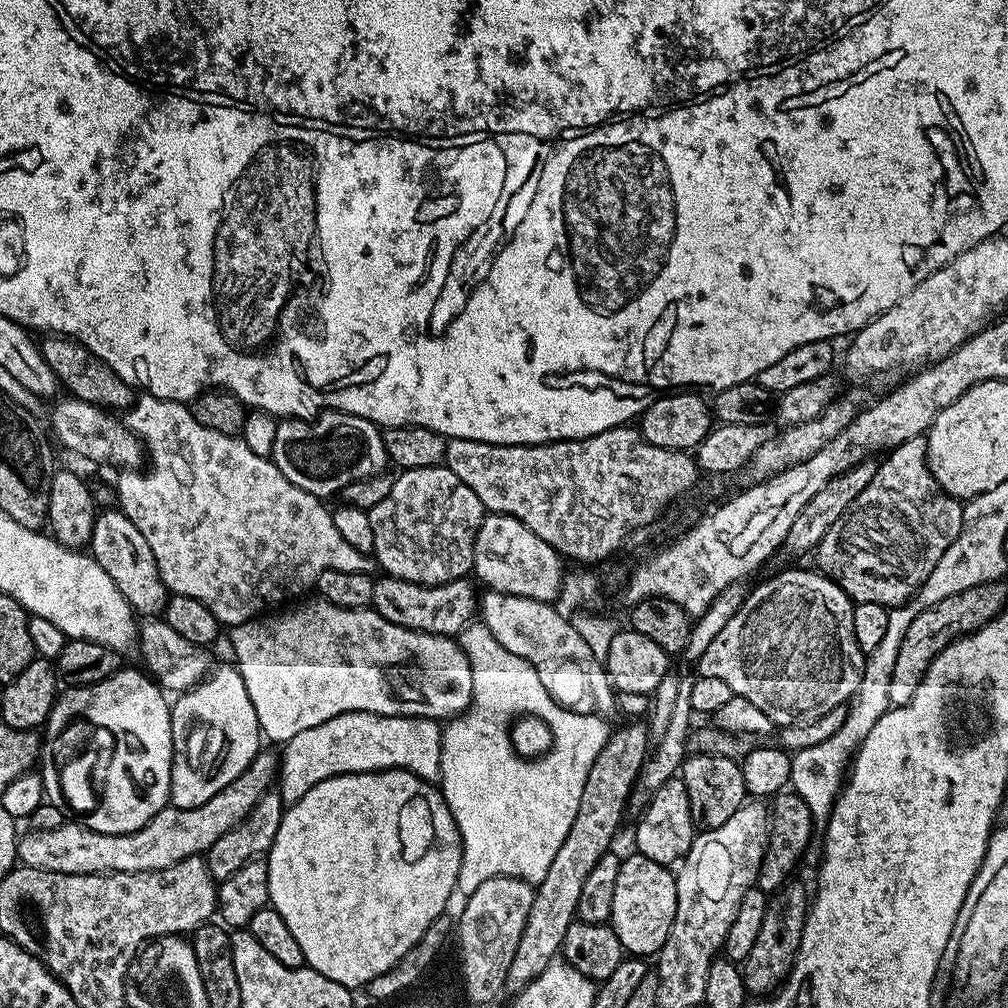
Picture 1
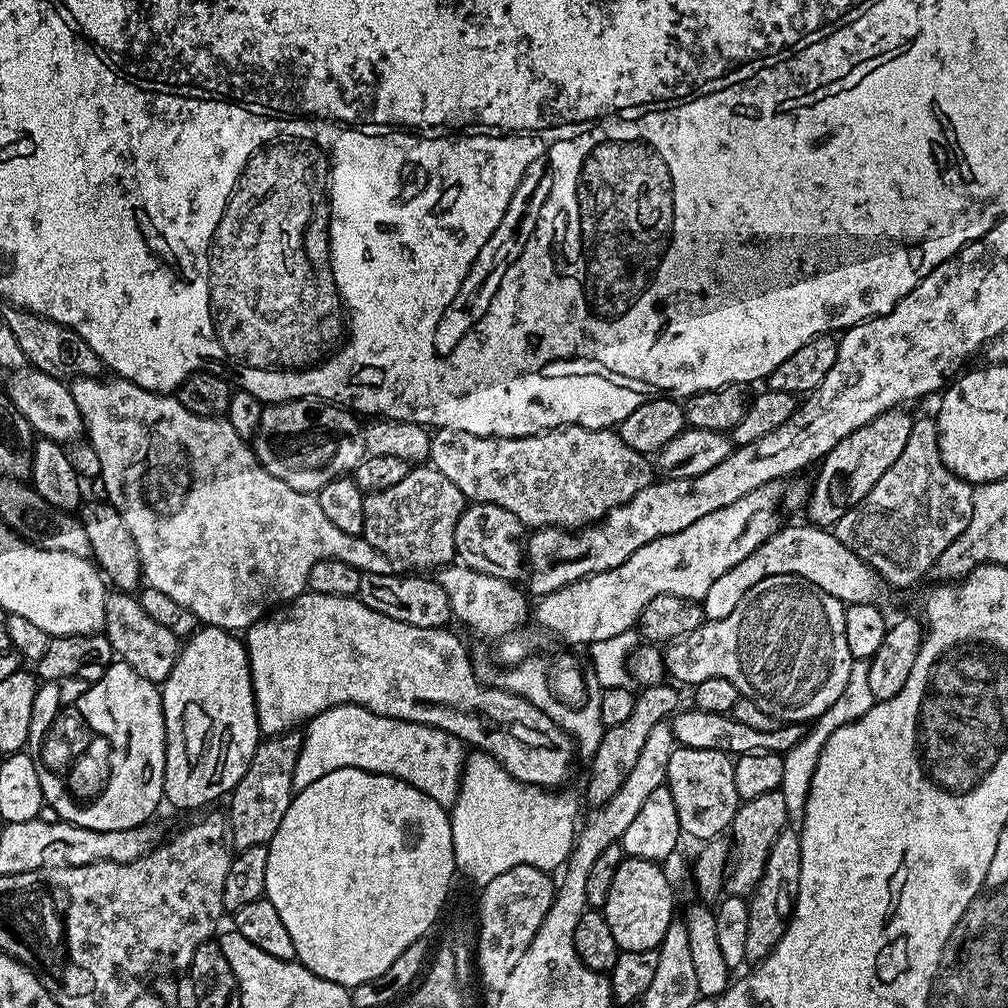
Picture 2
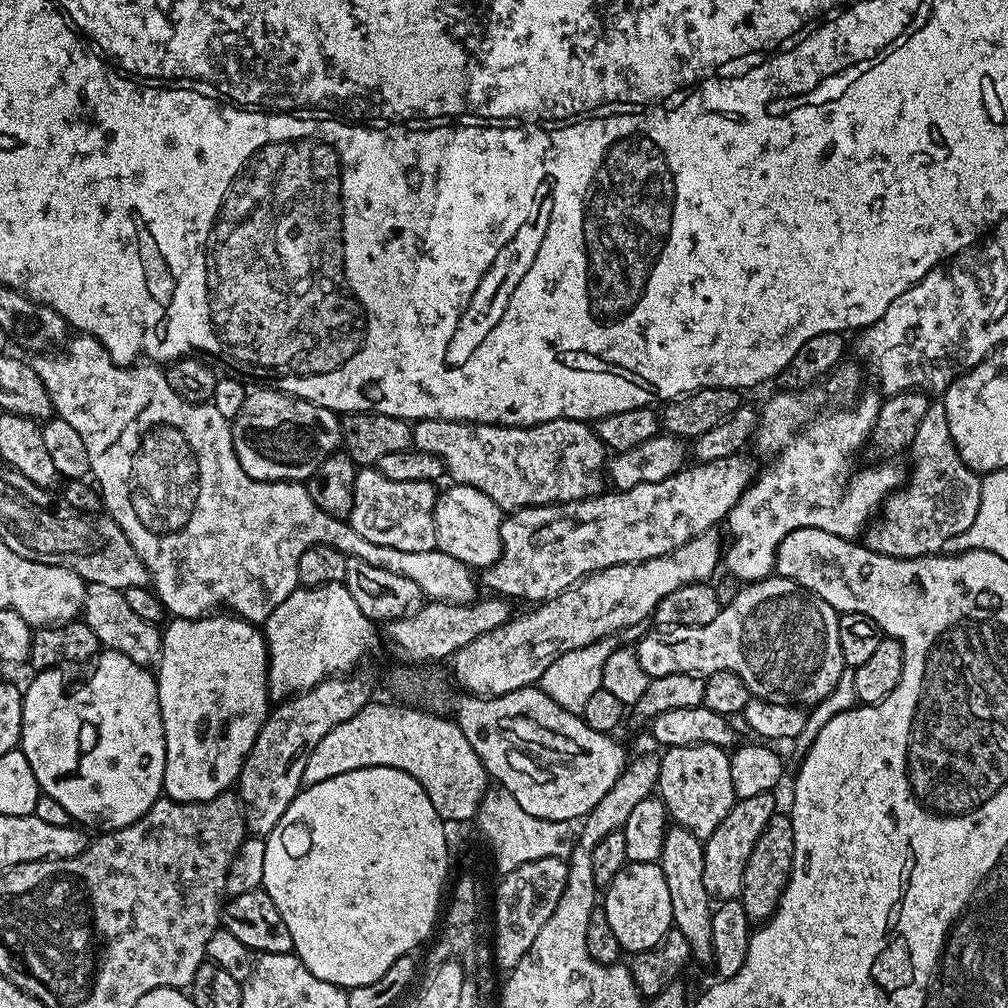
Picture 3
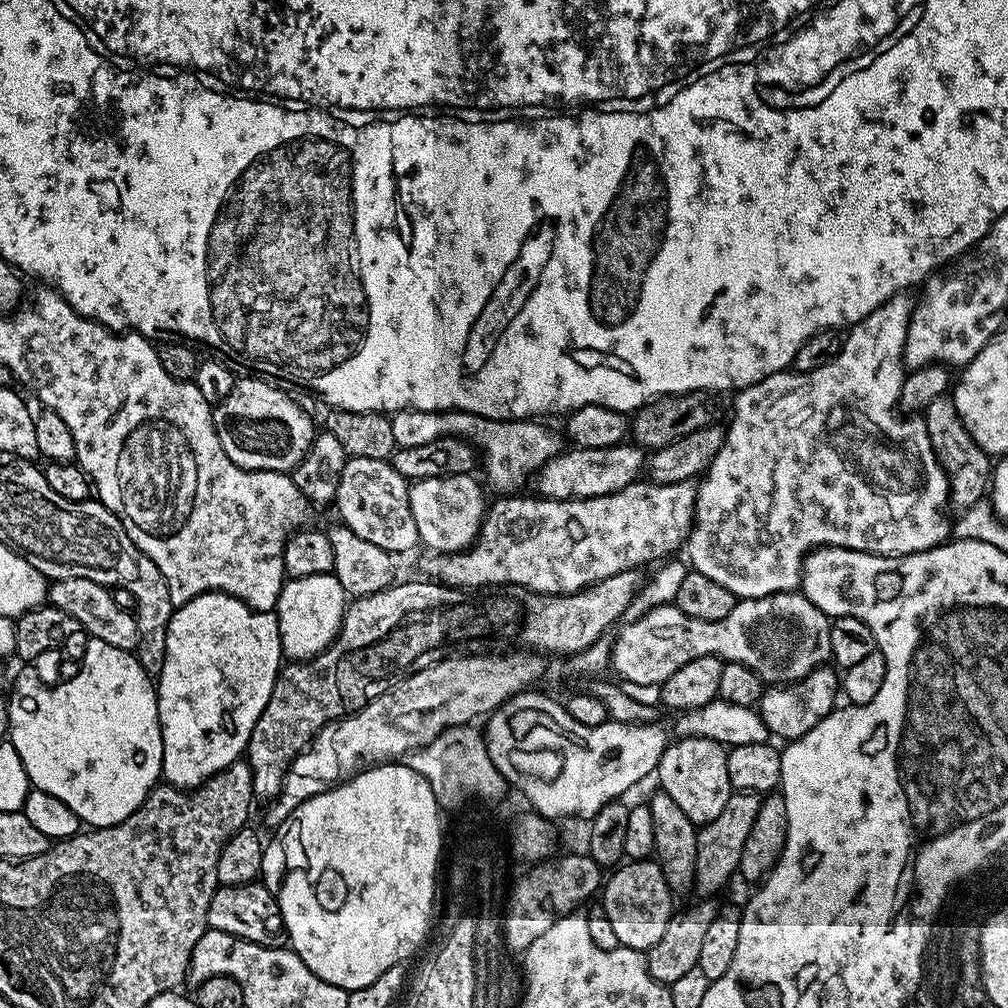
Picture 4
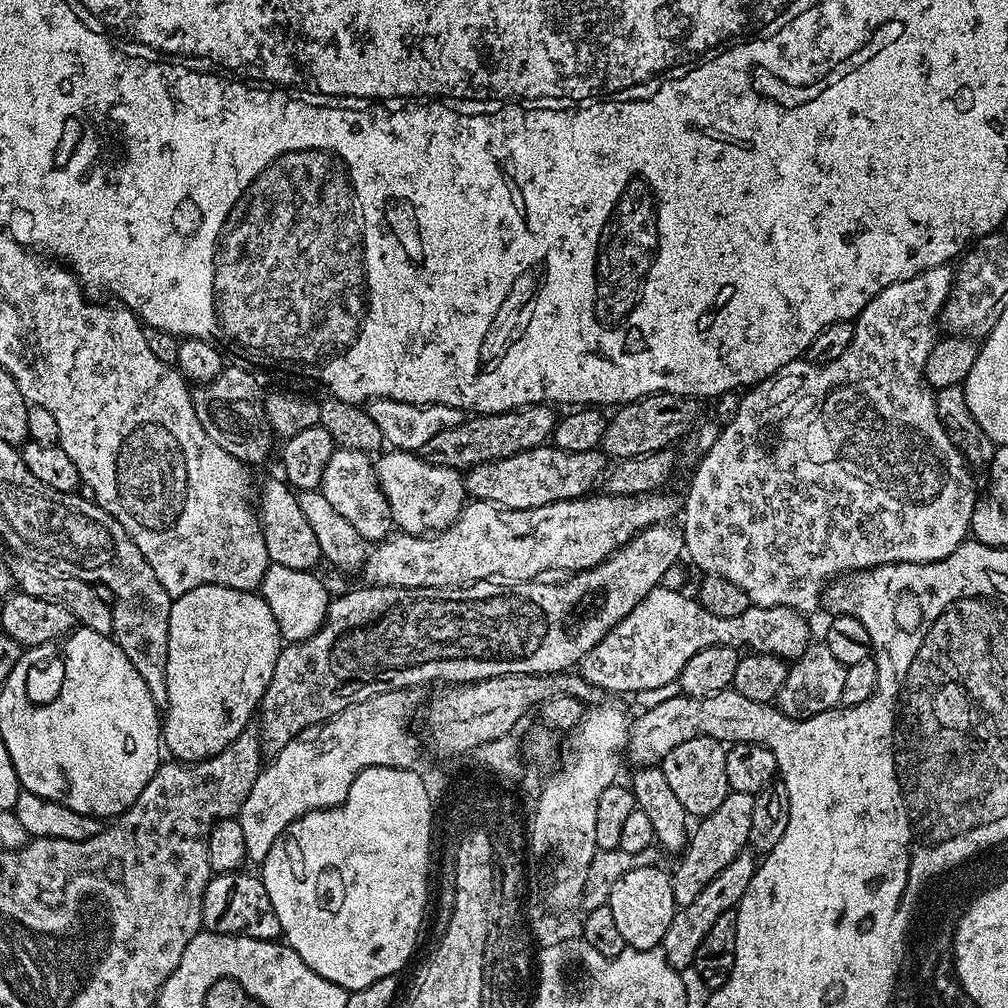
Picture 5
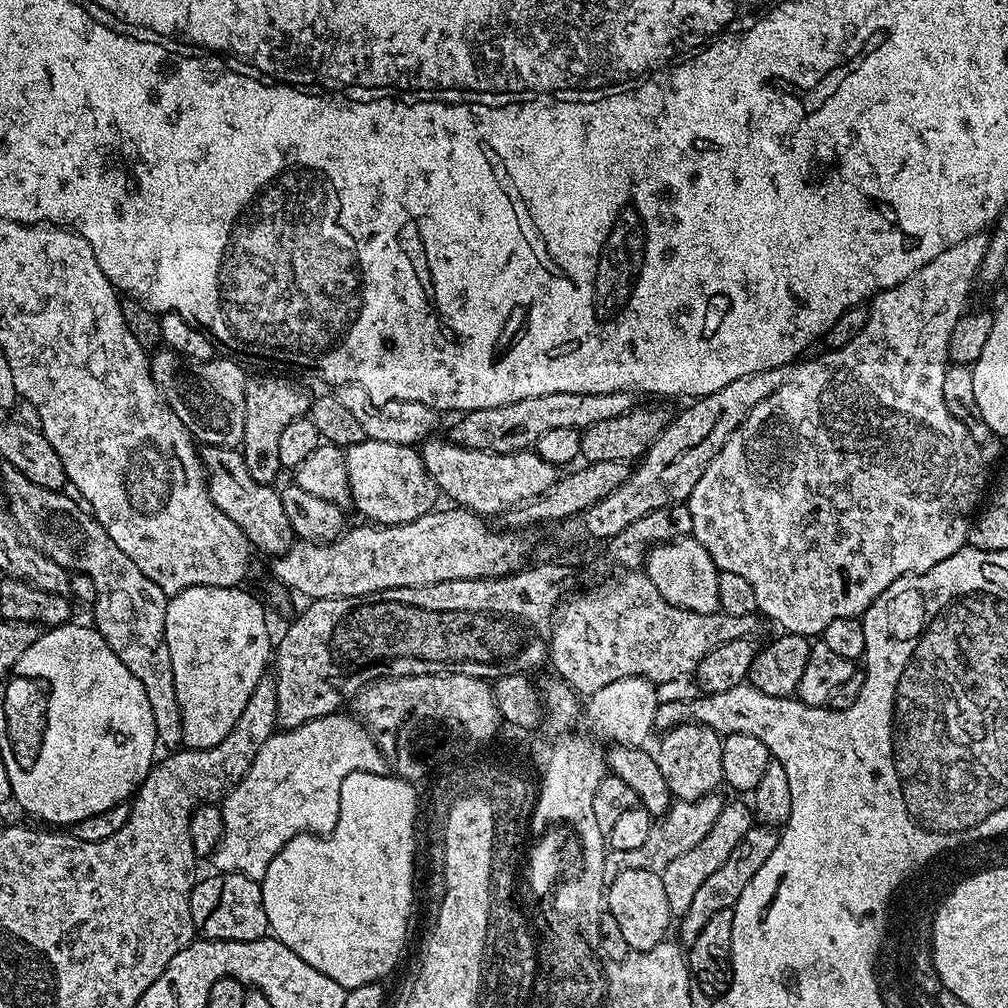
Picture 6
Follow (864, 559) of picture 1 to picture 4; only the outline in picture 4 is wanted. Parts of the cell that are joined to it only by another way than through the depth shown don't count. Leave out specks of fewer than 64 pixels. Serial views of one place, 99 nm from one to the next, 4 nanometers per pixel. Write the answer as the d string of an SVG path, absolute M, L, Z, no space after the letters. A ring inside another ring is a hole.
M945 394L934 398L934 402L930 402L930 406L924 409L922 419L926 422L930 442L936 451L936 459L943 464L944 472L948 475L951 507L960 508L959 510L973 508L978 501L985 499L989 491L993 461L988 453L978 446L978 442L974 442L974 438L960 421L951 395Z

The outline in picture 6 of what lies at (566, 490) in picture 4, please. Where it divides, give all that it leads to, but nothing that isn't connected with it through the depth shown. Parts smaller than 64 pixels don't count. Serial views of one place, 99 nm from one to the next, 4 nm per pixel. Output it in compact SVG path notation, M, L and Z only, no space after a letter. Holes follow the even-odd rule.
M429 438L418 451L437 489L449 496L453 505L468 508L485 518L499 517L511 508L529 504L556 485L557 465L546 462L535 450L526 452L483 452L470 450L443 439Z

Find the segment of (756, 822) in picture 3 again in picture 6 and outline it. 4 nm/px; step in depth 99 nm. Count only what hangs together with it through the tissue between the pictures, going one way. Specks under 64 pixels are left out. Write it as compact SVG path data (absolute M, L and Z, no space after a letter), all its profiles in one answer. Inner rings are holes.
M729 799L725 803L722 814L718 814L718 822L714 822L714 826L710 826L710 832L706 834L706 838L702 838L702 842L698 842L698 846L686 850L686 854L674 858L674 862L670 862L670 866L666 866L660 873L660 881L663 888L666 889L666 906L673 917L679 918L686 914L690 902L694 899L694 893L701 888L702 882L706 882L706 878L710 878L710 874L714 874L714 870L722 867L722 862L726 862L726 858L730 858L734 846L738 846L738 842L742 842L742 834L746 834L746 830L754 827L754 813L751 807L745 801L744 804L740 801L743 799L732 799L736 800Z

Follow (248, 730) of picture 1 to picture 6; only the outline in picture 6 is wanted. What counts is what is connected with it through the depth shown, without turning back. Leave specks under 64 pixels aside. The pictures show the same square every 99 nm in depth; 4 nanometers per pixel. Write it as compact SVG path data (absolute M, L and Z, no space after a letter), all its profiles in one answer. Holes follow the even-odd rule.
M190 586L186 590L175 593L169 599L166 606L166 626L164 627L164 641L168 643L170 658L172 659L172 669L174 670L174 690L178 694L178 706L182 714L182 734L183 743L190 748L213 748L222 742L234 730L234 722L238 722L242 710L246 710L246 702L250 702L250 694L254 694L254 686L269 671L270 661L274 656L274 636L268 633L268 620L264 617L265 605L255 600L248 592L243 592L243 587L219 588L218 586Z

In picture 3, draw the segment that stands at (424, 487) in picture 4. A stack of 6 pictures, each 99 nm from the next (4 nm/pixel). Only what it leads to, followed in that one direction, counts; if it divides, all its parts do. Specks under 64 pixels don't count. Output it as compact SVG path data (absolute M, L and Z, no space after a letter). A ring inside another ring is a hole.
M453 483L439 493L434 510L436 527L436 547L446 554L458 558L458 562L468 565L473 570L489 568L498 559L502 550L500 527L505 513L482 490L469 484Z

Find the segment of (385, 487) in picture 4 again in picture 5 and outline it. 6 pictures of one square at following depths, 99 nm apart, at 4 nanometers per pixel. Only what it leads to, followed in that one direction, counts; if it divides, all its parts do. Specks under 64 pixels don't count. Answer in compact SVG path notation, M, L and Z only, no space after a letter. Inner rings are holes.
M345 448L333 450L330 460L326 462L326 470L322 470L318 491L326 494L330 506L334 506L334 510L338 510L338 514L342 514L342 518L358 530L365 542L379 542L393 531L392 515L380 485L376 483L374 460L369 453Z

